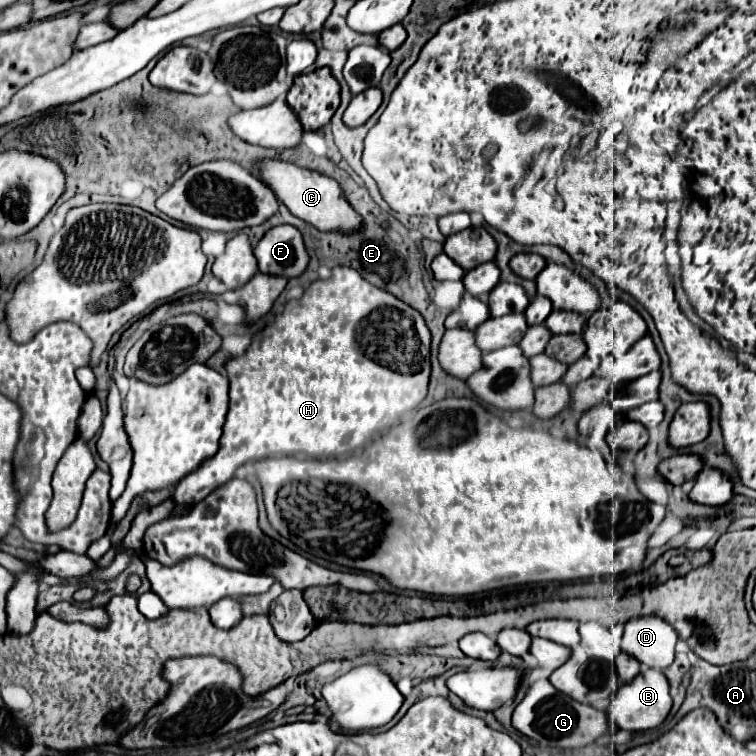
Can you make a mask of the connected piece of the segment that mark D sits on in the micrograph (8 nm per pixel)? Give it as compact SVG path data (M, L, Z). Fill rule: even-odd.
M655 615L635 617L625 623L625 653L649 667L669 667L673 663L675 643L675 629Z

